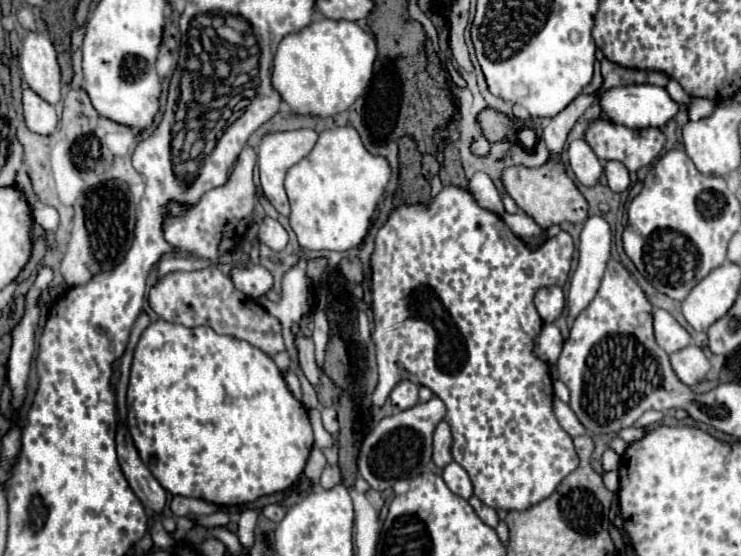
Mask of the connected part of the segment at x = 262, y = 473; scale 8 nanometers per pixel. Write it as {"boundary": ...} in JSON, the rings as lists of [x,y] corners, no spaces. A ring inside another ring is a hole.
{"boundary":[[[162,319],[150,323],[138,341],[138,347],[134,349],[134,361],[132,361],[132,371],[130,371],[126,405],[128,405],[128,431],[130,431],[134,445],[140,453],[140,459],[148,465],[148,469],[160,481],[160,485],[170,495],[198,497],[198,499],[204,499],[204,501],[210,501],[216,505],[246,505],[246,503],[252,503],[264,495],[272,495],[272,493],[278,493],[278,491],[292,487],[298,481],[298,477],[302,475],[306,461],[310,457],[312,445],[314,445],[312,427],[308,421],[308,411],[288,391],[286,381],[284,381],[280,369],[276,367],[276,363],[272,361],[272,357],[268,357],[266,353],[260,353],[260,349],[248,345],[246,341],[212,333],[212,329],[208,329],[208,327],[188,329],[184,325],[168,323]]]}

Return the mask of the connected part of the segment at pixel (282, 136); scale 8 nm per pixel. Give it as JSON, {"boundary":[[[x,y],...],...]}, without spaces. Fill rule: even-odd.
{"boundary":[[[298,129],[298,131],[284,131],[284,133],[270,133],[262,139],[258,147],[258,169],[260,169],[260,183],[268,197],[268,201],[278,209],[280,215],[290,213],[290,201],[284,189],[284,177],[292,165],[296,165],[300,159],[304,159],[312,147],[316,145],[318,133],[312,129]]]}

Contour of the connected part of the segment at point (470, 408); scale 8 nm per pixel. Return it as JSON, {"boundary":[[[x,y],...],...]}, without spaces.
{"boundary":[[[444,187],[430,205],[396,207],[392,211],[392,215],[388,217],[386,225],[376,235],[376,247],[374,247],[374,253],[372,253],[372,313],[374,313],[376,327],[372,331],[372,341],[374,341],[374,347],[376,347],[376,361],[378,361],[380,381],[378,381],[378,387],[372,395],[372,407],[382,407],[386,403],[386,399],[390,397],[392,389],[402,379],[408,379],[416,385],[424,385],[436,397],[440,397],[444,401],[446,409],[448,409],[446,423],[450,425],[452,435],[454,435],[452,457],[470,475],[474,495],[484,505],[494,507],[494,509],[506,509],[506,511],[510,511],[510,509],[516,509],[516,511],[530,509],[532,505],[536,505],[536,503],[544,501],[546,497],[550,497],[554,493],[554,489],[558,487],[558,483],[578,467],[578,455],[576,455],[576,449],[572,445],[572,437],[560,427],[560,423],[556,421],[554,411],[552,411],[554,389],[552,389],[552,379],[550,379],[550,373],[548,373],[548,365],[532,355],[534,337],[542,329],[542,319],[540,319],[538,311],[534,309],[532,297],[534,297],[536,289],[540,289],[540,287],[548,287],[548,285],[554,285],[554,283],[558,287],[562,287],[566,283],[568,271],[570,271],[570,265],[572,265],[572,253],[574,253],[572,237],[566,231],[560,231],[556,237],[548,239],[540,249],[528,249],[524,245],[524,241],[520,237],[516,237],[496,213],[490,213],[490,211],[482,209],[476,203],[476,199],[472,197],[470,191],[460,189],[460,187]]]}

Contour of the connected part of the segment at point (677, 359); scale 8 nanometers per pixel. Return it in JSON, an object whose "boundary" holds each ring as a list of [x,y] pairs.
{"boundary":[[[688,345],[672,353],[670,363],[672,363],[676,377],[688,387],[694,387],[700,381],[704,381],[706,373],[710,371],[710,363],[698,345]]]}

